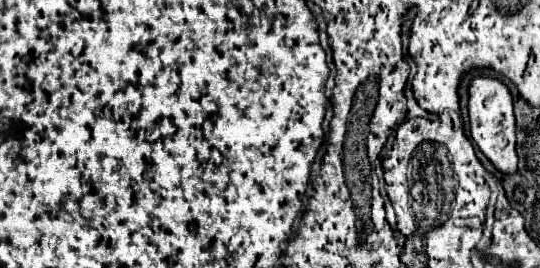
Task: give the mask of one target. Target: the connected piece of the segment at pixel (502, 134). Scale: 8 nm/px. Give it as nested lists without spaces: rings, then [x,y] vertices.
[[[474,78],[468,88],[470,102],[470,136],[480,148],[480,152],[502,172],[502,174],[514,174],[518,168],[518,156],[516,156],[516,124],[512,114],[512,96],[508,88],[494,78]]]

